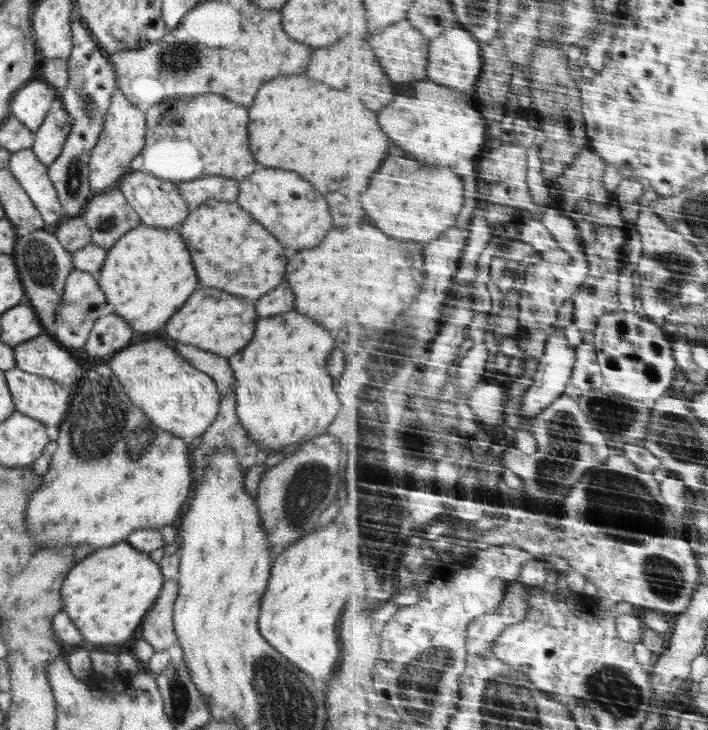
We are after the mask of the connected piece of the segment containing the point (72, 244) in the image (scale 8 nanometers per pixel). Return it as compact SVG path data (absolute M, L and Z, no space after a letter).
M64 216L59 225L53 230L53 234L64 250L73 253L92 243L90 228L81 216Z

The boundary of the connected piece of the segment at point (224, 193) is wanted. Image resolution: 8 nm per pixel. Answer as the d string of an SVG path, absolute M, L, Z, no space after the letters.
M208 177L178 182L176 187L180 190L180 197L193 208L206 203L206 199L216 199L228 203L236 202L240 182L230 178Z

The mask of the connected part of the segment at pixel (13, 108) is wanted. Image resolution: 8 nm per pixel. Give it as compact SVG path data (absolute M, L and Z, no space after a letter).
M38 80L19 88L10 103L10 116L16 117L28 130L38 130L46 113L57 106L60 91Z

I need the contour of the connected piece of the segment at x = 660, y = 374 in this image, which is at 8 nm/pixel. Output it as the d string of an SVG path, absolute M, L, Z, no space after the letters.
M636 312L606 314L596 330L596 346L602 350L600 362L606 382L620 394L634 400L658 400L674 386L678 364L674 358L672 340L664 328Z

